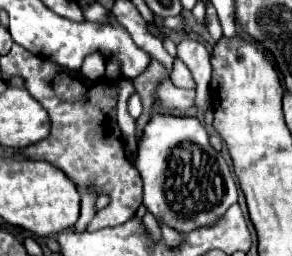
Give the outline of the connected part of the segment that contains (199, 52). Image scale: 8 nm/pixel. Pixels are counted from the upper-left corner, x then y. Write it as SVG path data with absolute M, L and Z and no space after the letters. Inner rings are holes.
M185 38L179 46L177 46L179 58L189 66L195 82L197 82L197 98L195 98L195 106L197 106L197 118L201 118L207 108L209 108L209 80L211 80L211 64L209 64L209 52L205 50L203 44Z

